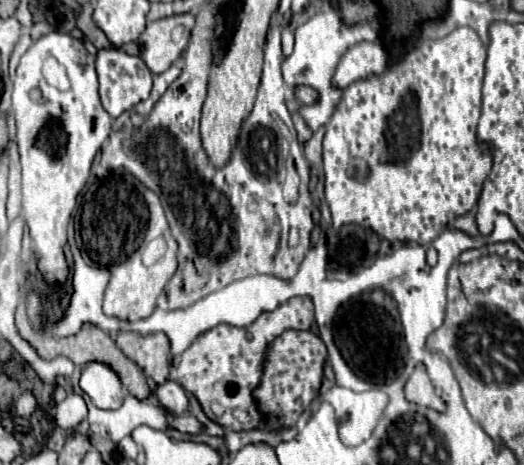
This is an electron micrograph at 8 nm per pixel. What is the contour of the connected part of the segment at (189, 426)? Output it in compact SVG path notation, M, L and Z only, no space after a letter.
M186 414L186 416L174 416L170 420L170 428L182 432L182 434L198 434L202 432L202 424L192 416L192 414Z

